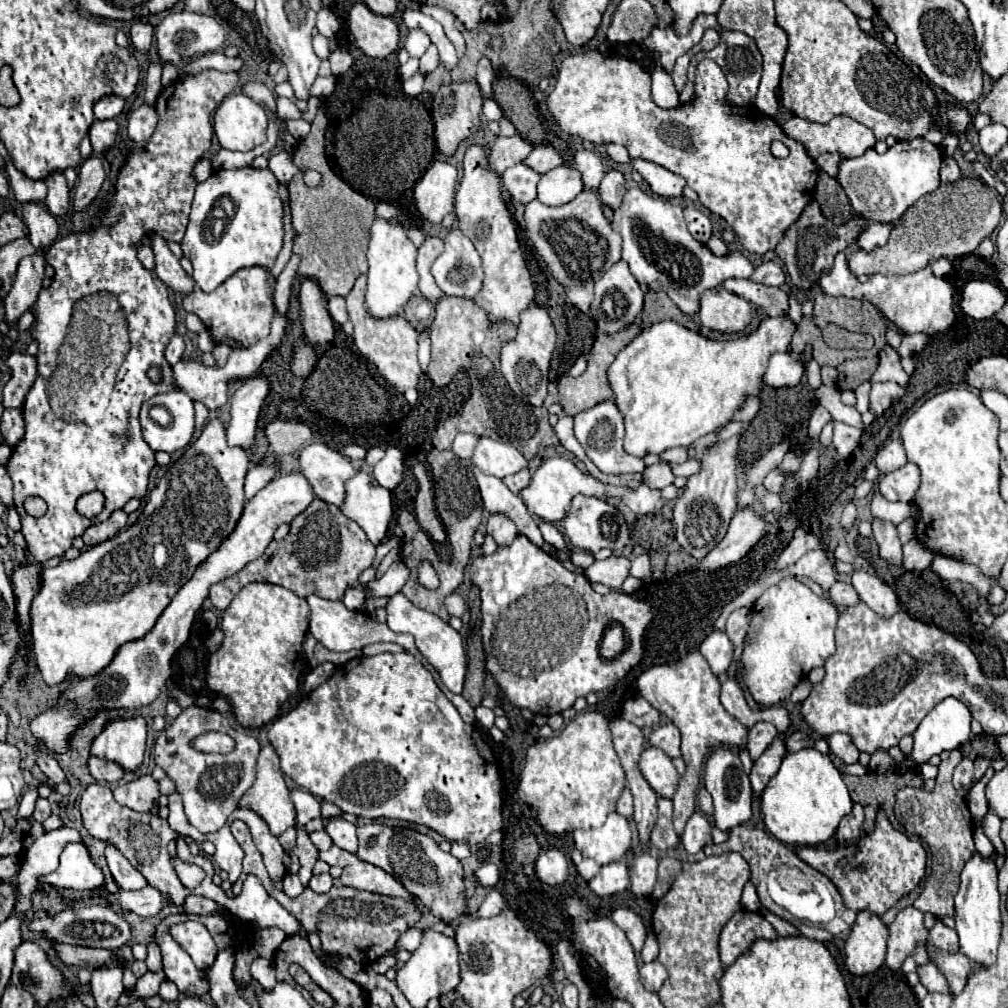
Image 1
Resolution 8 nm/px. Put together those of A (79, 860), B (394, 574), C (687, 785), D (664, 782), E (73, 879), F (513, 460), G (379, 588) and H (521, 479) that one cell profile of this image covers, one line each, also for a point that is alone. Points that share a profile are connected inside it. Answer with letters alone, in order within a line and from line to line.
A E
B G
C
D
F
H

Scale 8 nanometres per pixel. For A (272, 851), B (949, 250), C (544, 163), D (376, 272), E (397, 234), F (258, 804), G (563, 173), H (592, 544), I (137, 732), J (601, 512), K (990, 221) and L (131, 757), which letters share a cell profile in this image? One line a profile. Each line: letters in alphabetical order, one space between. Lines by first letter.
A
B K
C
D E
F
G
H J
I L

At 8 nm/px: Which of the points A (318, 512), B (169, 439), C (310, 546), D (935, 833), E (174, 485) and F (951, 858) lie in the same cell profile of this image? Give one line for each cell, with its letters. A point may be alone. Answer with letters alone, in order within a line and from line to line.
A C
B
D F
E

